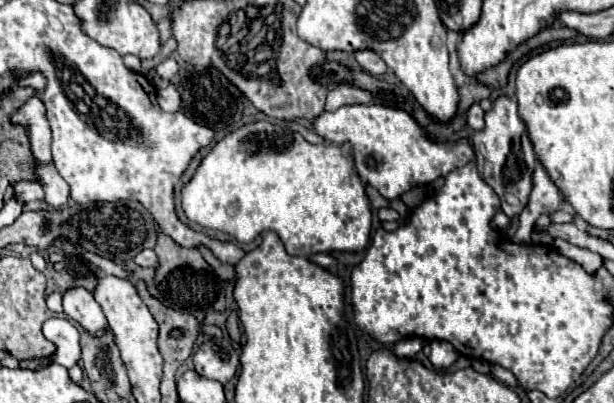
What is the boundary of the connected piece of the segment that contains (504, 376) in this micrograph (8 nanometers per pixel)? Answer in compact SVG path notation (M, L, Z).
M493 365L493 367L491 367L491 375L493 375L495 379L499 379L501 383L509 385L509 387L517 387L517 381L515 381L513 373L509 373L507 369L501 369L499 365Z

